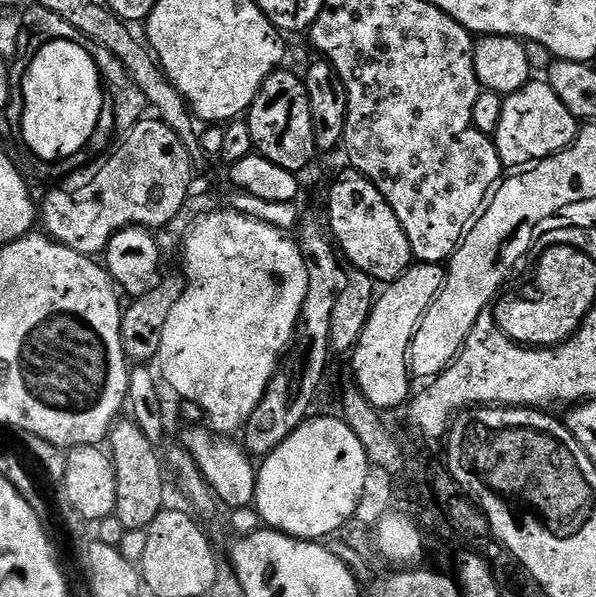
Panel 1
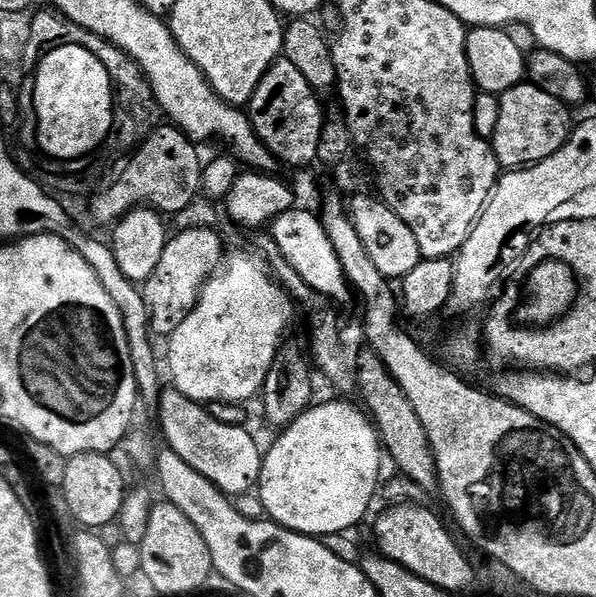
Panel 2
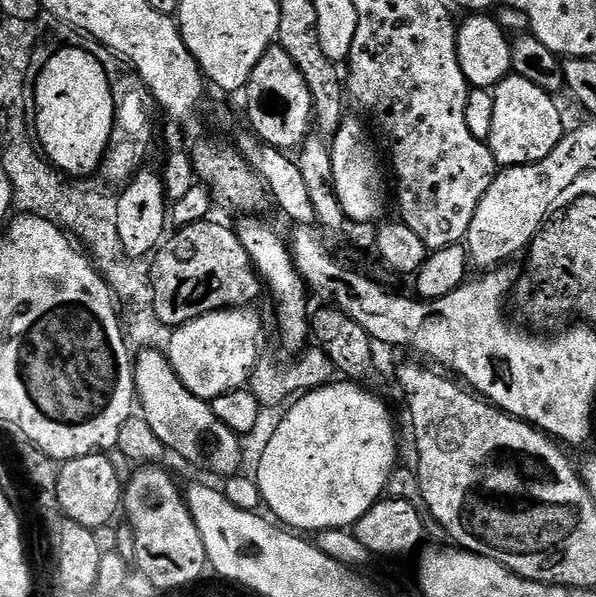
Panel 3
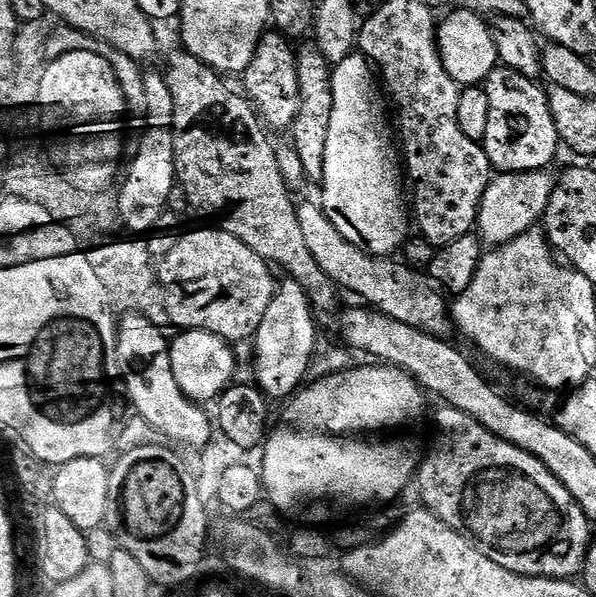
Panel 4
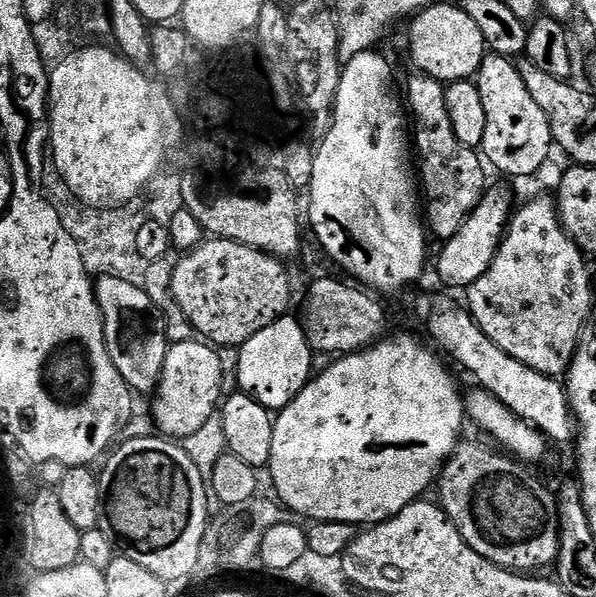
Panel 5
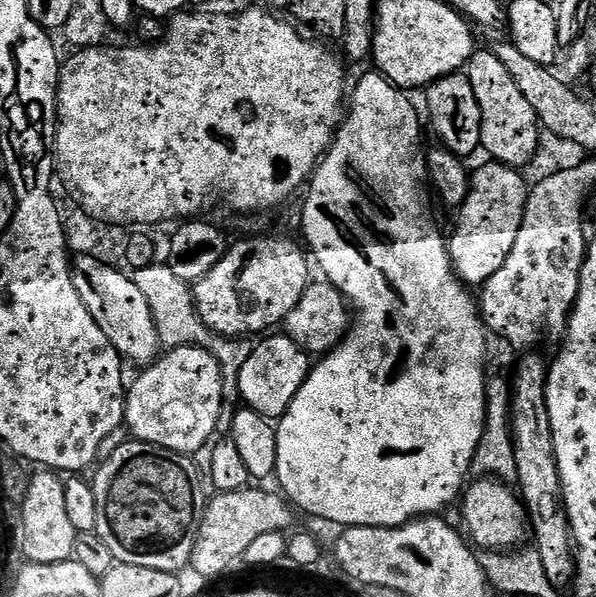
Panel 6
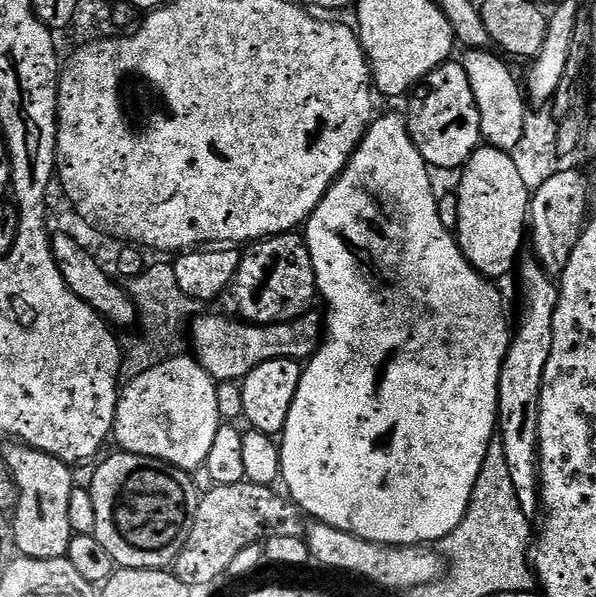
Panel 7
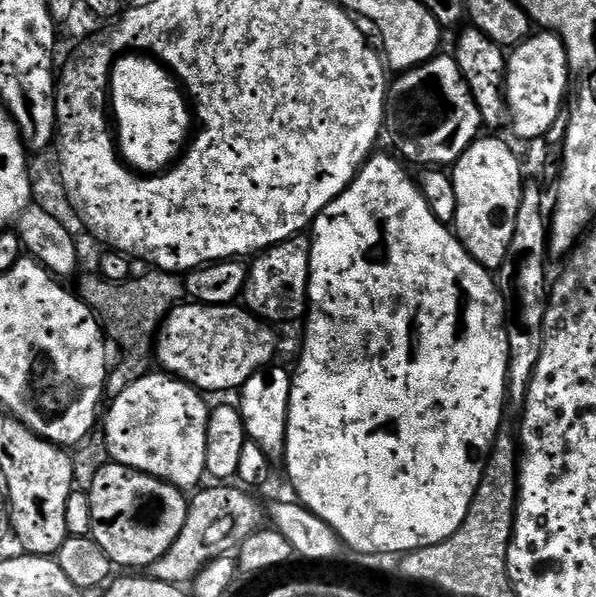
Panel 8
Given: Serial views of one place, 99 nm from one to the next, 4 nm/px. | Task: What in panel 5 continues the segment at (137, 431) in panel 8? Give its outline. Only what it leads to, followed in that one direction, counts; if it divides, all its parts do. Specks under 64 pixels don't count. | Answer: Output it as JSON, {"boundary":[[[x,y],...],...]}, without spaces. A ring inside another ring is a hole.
{"boundary":[[[196,338],[182,341],[181,344],[173,343],[169,347],[160,383],[154,393],[156,401],[150,410],[155,427],[165,437],[183,438],[194,435],[205,426],[208,419],[217,415],[222,400],[220,387],[226,377],[226,371],[220,365],[219,354],[221,355],[213,345]]]}

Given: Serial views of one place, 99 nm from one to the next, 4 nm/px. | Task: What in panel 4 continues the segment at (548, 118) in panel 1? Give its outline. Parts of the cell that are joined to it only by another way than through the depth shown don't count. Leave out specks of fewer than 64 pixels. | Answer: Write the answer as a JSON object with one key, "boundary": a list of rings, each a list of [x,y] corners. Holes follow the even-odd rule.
{"boundary":[[[497,66],[482,85],[486,98],[490,98],[490,122],[486,122],[482,143],[484,153],[497,173],[547,169],[548,163],[556,156],[556,147],[561,147],[547,91],[540,86],[537,81],[503,66]]]}

